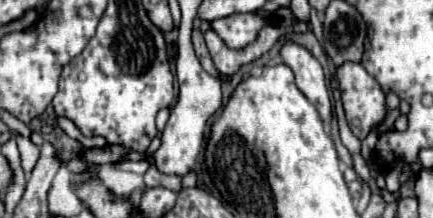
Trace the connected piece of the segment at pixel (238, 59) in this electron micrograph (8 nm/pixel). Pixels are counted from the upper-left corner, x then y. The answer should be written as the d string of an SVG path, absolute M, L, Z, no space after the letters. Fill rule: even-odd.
M267 26L259 32L255 44L249 44L243 50L231 50L223 44L223 40L217 36L215 30L207 30L205 32L205 40L207 40L207 48L211 52L211 58L215 60L215 68L225 74L225 76L233 76L243 64L253 62L255 58L259 58L261 54L265 54L271 46L275 44L275 36L273 36L273 26Z

